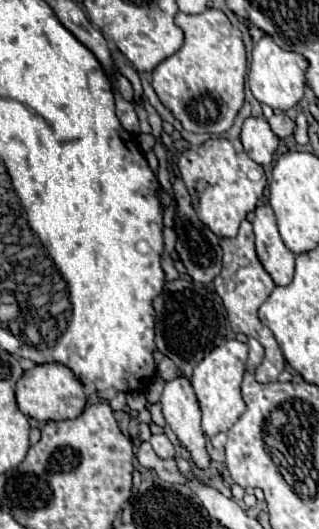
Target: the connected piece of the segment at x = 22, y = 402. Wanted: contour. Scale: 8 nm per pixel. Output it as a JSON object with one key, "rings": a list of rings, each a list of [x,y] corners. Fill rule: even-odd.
{"rings":[[[39,364],[33,370],[25,372],[17,382],[17,406],[25,416],[35,420],[67,420],[83,414],[83,406],[87,406],[87,396],[83,392],[83,384],[71,374],[71,370],[63,364]]]}

